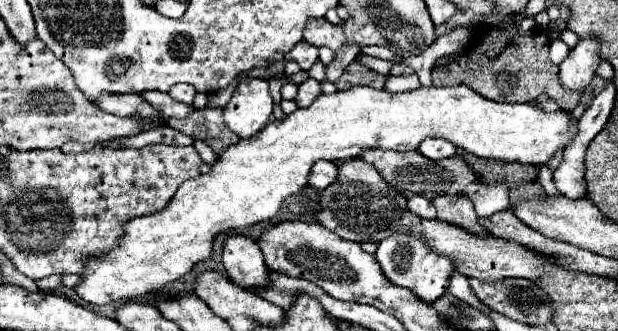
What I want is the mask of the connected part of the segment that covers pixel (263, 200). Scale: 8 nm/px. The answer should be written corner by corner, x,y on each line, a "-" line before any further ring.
356,86
348,90
338,90
334,94
320,94
312,106
298,108
292,114
286,114
280,120
268,122
256,136
244,138
238,144
226,148
212,170
202,174
200,178
184,182
176,196
168,202
162,212
132,218
126,224
124,236
112,248
110,254
100,258
88,258
86,270
82,272
82,282
74,288
78,296
90,304
110,304
126,298
140,298
152,290
160,290
168,282
182,278
192,266
200,260
206,260
212,252
214,236
224,230
246,228
256,222
264,222
276,216
282,202
298,194
308,184
308,172
316,160
344,160
358,158
364,148
388,148
388,150
416,150
424,138
442,138
456,148
470,152
482,158
494,158
504,162
520,162
542,166
546,164
558,150
572,142
576,136
578,124
572,120
568,110
544,112
536,104
502,104
492,102
472,88
456,86
456,88
424,88
392,94
386,90
376,90
368,86

